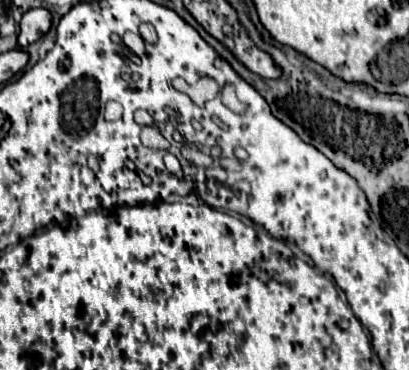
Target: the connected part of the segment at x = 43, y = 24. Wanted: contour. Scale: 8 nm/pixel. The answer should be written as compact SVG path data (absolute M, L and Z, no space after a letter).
M33 8L33 10L25 12L21 18L17 44L21 48L25 48L31 42L37 42L43 34L47 34L49 28L51 28L51 14L45 8Z

